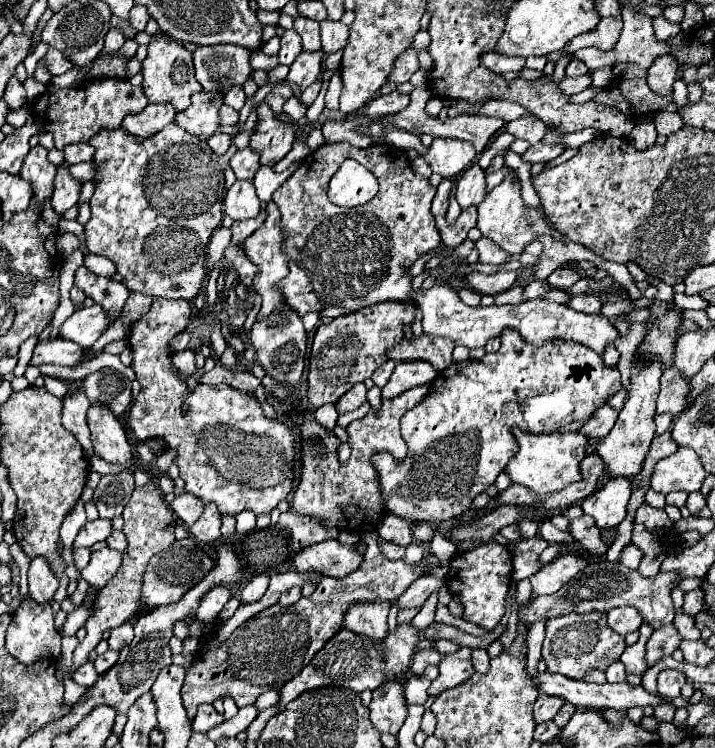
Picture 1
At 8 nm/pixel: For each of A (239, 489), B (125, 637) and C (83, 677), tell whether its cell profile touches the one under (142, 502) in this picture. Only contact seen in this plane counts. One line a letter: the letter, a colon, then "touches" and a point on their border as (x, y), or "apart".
A: apart
B: touches (120, 624)
C: touches (77, 669)

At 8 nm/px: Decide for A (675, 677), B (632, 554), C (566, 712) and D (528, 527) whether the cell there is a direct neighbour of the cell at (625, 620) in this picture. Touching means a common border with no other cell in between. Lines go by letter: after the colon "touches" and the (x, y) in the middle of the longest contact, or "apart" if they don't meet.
A: apart
B: apart
C: apart
D: apart

